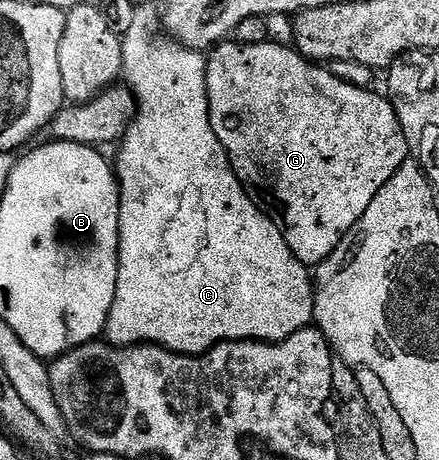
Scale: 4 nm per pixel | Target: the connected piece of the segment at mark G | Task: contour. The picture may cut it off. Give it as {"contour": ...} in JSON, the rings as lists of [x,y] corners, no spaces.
{"contour":[[[223,41],[209,52],[206,60],[206,92],[208,93],[208,105],[210,106],[210,124],[216,129],[216,137],[220,137],[220,145],[224,145],[226,156],[230,158],[230,168],[236,173],[236,177],[242,182],[242,188],[246,196],[263,211],[267,217],[280,229],[284,241],[288,241],[288,249],[307,268],[317,268],[340,245],[340,241],[364,217],[364,209],[372,205],[372,197],[384,189],[384,185],[394,176],[400,165],[408,162],[410,147],[402,132],[402,126],[398,120],[398,112],[394,110],[393,103],[385,94],[377,95],[374,89],[357,87],[340,77],[336,77],[325,66],[308,60],[299,55],[293,46],[283,45],[278,41],[267,41],[260,45],[244,45],[233,41]]]}

